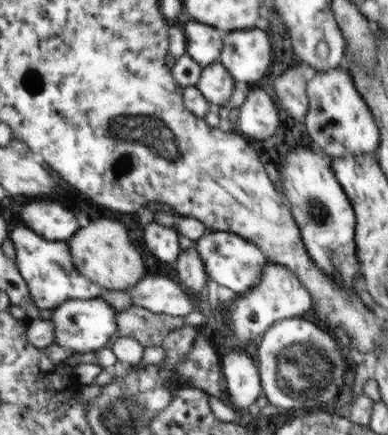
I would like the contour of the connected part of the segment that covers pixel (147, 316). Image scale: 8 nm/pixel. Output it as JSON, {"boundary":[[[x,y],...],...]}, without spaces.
{"boundary":[[[131,305],[116,313],[117,333],[113,343],[121,337],[131,337],[139,341],[143,347],[162,347],[163,339],[187,324],[190,318],[173,317],[163,313],[153,313],[148,309]]]}

